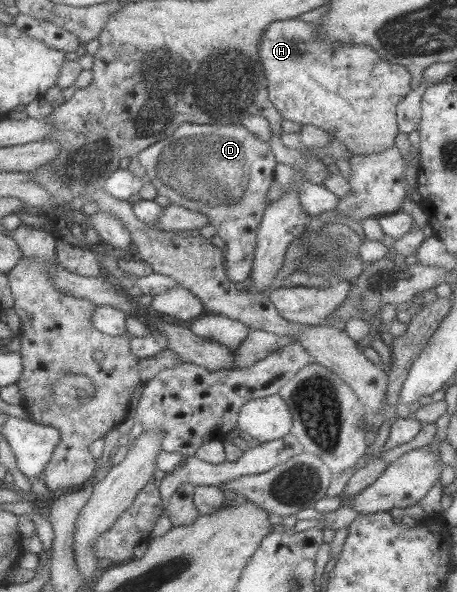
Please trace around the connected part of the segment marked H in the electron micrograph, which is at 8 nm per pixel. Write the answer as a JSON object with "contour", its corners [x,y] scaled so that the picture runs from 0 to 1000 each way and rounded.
{"contour":[[[650,30],[604,34],[571,59],[565,71],[569,108],[586,139],[586,167],[624,203],[650,209],[685,209],[755,245],[770,262],[807,262],[862,247],[871,226],[864,179],[902,149],[897,122],[877,110],[834,101],[801,74],[755,73],[755,78],[691,64],[691,41]]]}

